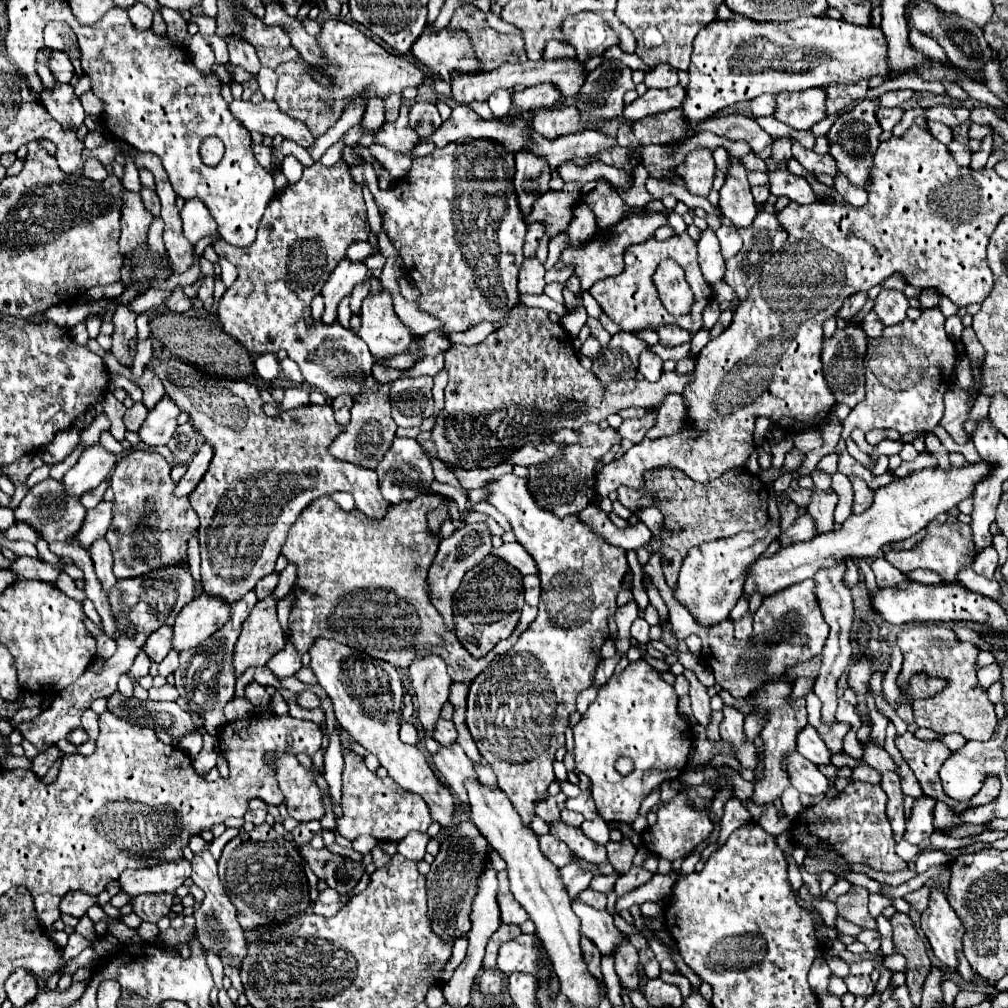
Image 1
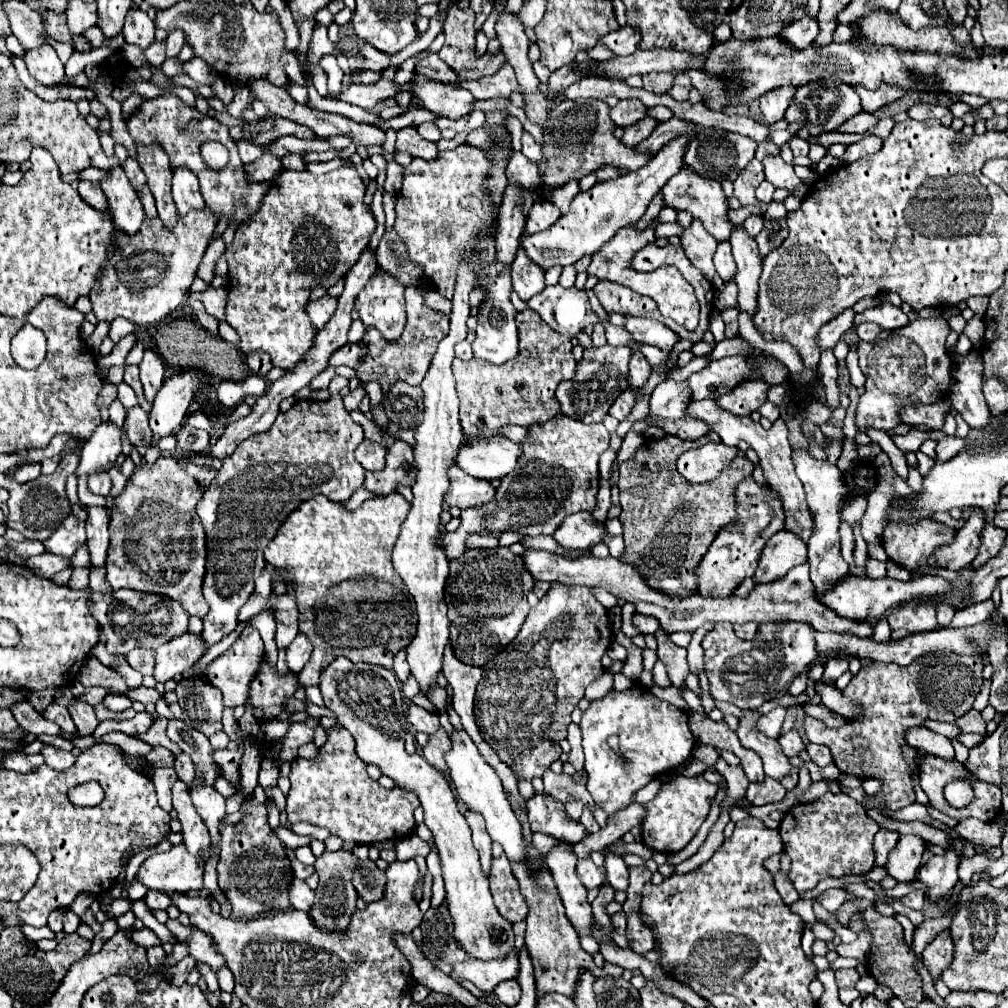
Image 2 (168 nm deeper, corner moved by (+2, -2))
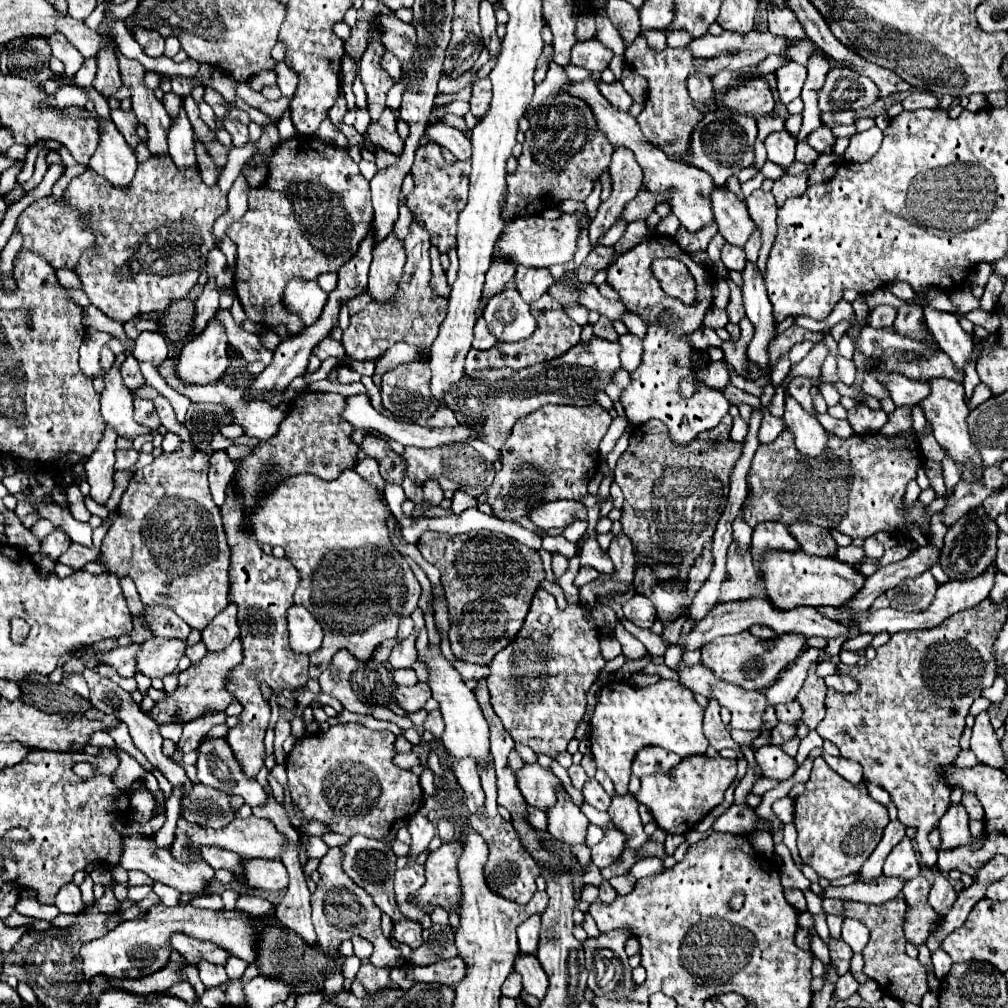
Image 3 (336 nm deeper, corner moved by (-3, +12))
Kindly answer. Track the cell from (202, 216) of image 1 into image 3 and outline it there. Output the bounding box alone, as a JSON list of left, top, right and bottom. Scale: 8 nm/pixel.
[168,110,196,168]

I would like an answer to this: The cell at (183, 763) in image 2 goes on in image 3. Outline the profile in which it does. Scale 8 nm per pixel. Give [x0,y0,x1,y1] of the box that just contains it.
[176,712,226,754]

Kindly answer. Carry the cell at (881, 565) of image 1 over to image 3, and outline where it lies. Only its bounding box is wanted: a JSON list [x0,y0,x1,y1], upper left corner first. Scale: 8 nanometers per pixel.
[864,536,884,562]

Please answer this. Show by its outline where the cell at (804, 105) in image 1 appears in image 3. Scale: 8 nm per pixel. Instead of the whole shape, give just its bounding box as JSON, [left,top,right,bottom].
[818,68,878,112]

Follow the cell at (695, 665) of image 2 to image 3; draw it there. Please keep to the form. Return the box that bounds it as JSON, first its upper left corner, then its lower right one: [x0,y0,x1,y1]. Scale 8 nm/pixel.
[751,522,798,584]

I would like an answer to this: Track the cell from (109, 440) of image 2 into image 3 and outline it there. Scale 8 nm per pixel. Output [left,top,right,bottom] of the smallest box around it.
[102,366,146,438]

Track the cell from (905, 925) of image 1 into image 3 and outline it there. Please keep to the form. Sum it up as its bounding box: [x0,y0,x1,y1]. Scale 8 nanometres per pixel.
[842,896,928,1004]

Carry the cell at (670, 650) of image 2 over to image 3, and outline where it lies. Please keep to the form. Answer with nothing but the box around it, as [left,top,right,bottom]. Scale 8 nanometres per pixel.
[614,414,742,624]

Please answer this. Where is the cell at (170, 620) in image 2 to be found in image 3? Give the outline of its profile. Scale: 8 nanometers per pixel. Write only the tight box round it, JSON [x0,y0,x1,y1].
[144,606,190,640]

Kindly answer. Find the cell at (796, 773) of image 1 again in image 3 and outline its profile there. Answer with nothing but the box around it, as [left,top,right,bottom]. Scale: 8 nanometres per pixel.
[676,662,768,730]

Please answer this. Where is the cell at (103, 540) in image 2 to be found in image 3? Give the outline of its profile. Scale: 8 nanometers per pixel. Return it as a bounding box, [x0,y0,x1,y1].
[86,426,116,504]

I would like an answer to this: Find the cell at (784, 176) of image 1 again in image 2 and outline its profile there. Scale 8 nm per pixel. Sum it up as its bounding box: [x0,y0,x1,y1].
[763,156,809,198]

